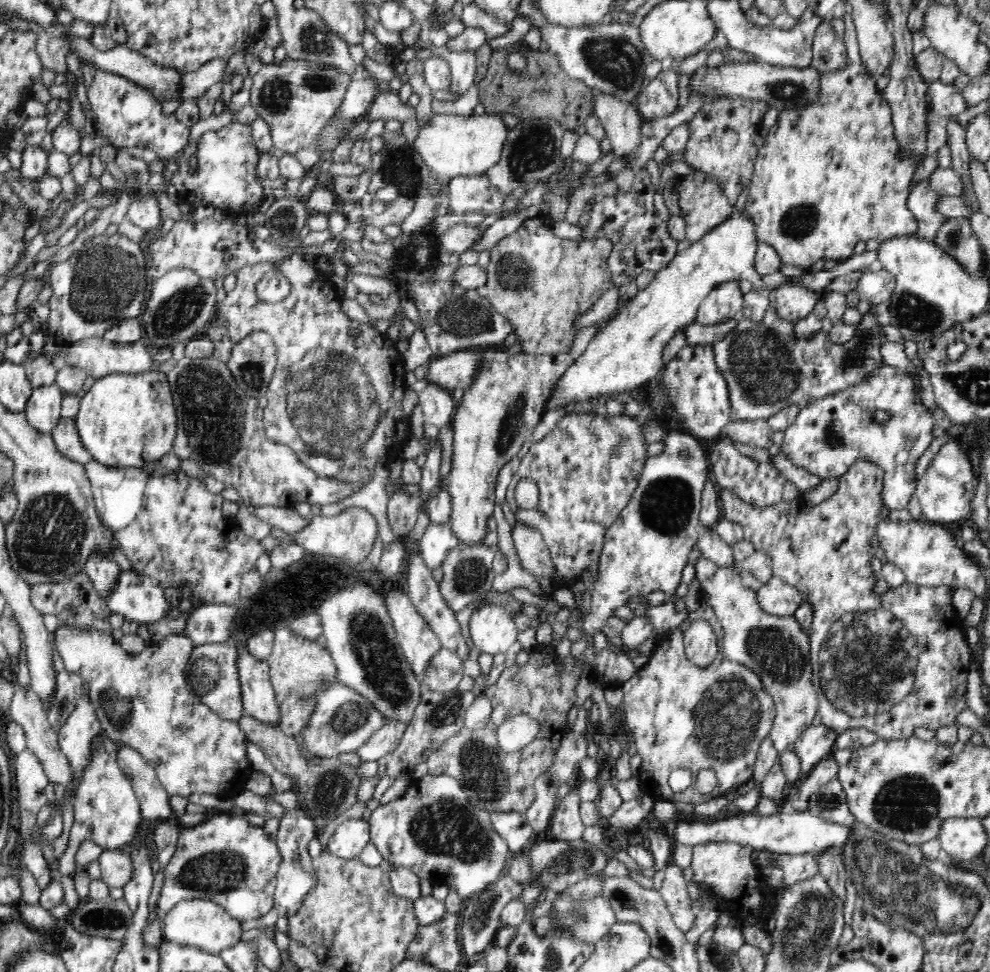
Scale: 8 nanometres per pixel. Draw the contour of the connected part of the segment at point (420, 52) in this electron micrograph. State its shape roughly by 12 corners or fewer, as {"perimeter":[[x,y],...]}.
{"perimeter":[[446,45],[417,49],[416,59],[440,56],[451,68],[449,90],[462,95],[476,74],[475,50],[454,52]]}

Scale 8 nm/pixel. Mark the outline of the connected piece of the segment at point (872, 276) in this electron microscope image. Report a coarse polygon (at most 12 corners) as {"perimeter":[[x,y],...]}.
{"perimeter":[[881,267],[864,272],[855,290],[875,306],[890,301],[894,274]]}

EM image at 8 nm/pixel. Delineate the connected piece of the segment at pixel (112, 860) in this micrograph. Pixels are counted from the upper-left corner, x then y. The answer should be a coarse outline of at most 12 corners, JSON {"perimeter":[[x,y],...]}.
{"perimeter":[[103,850],[98,862],[109,888],[124,888],[134,865],[127,850]]}

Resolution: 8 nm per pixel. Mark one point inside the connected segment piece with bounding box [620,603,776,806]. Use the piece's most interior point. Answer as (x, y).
(683, 716)

